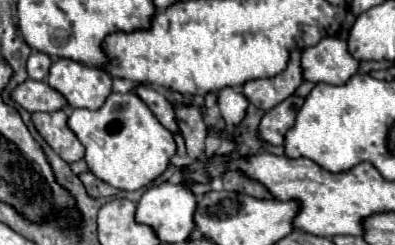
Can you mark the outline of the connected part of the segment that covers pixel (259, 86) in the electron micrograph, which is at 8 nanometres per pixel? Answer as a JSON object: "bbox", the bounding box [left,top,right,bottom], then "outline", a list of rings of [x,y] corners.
{"bbox":[242,48,302,110],"outline":[[[298,48],[290,52],[288,66],[282,74],[274,78],[260,78],[250,80],[242,86],[242,94],[252,102],[256,108],[270,110],[288,96],[294,94],[294,90],[302,84],[302,72],[300,72],[300,52]]]}

